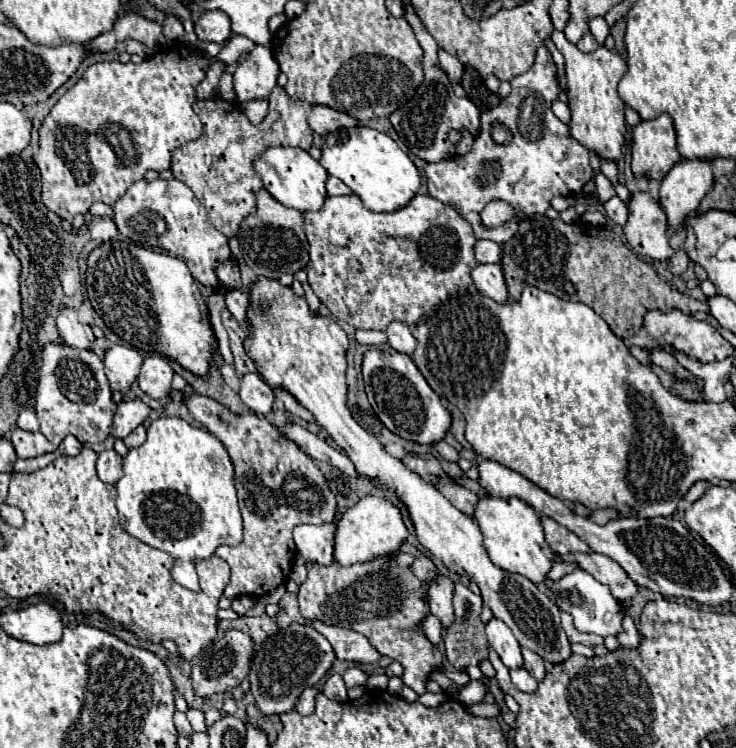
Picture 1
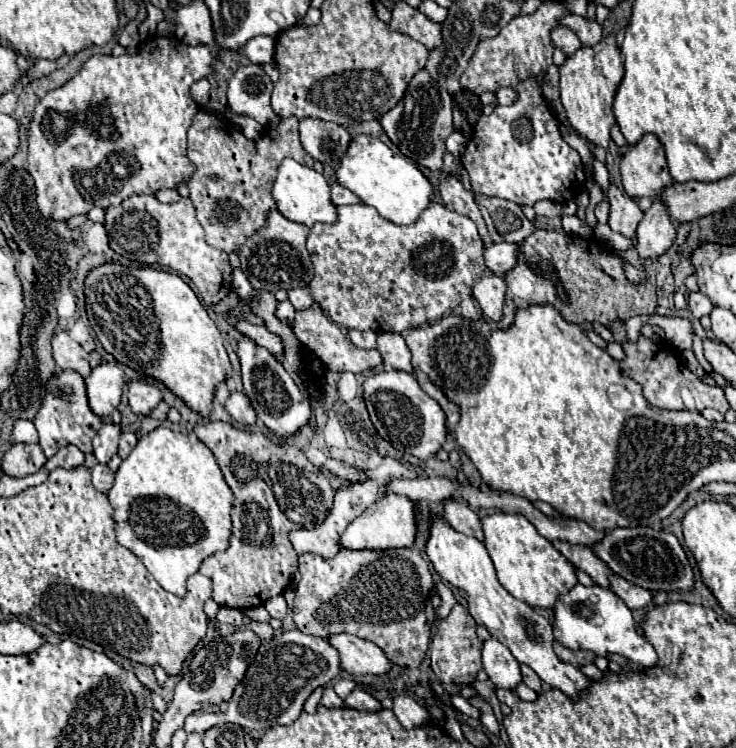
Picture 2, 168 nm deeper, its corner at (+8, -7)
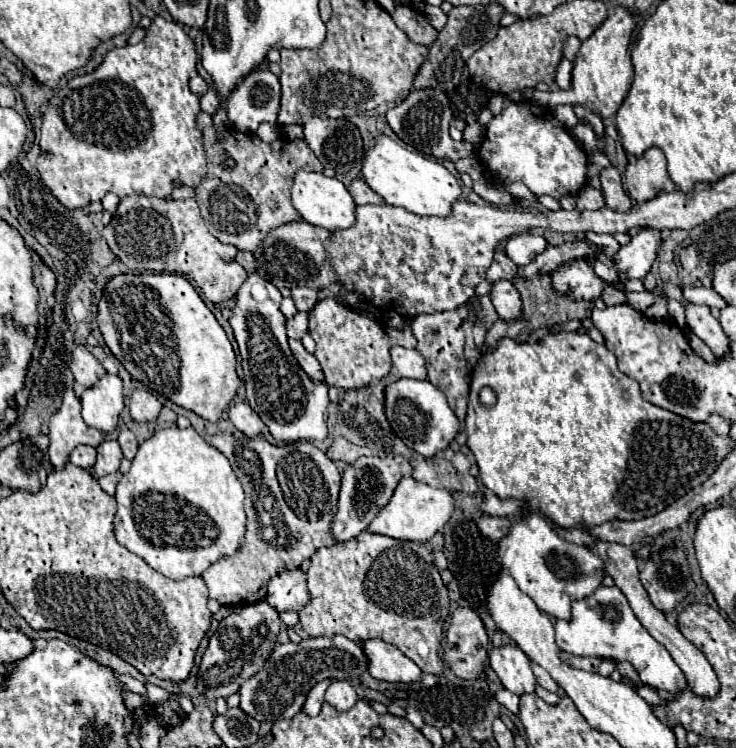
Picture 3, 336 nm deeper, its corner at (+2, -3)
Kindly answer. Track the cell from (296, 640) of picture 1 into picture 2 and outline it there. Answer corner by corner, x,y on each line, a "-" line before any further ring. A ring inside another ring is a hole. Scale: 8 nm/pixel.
298,629
286,631
260,645
254,663
248,667
228,703
228,711
218,713
218,723
230,721
244,729
290,725
302,713
308,695
316,687
330,683
340,671
340,655
326,639
306,635

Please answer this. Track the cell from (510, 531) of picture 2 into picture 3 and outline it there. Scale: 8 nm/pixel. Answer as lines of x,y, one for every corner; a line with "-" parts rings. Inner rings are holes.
536,513
524,519
514,519
508,533
498,541
498,553
504,571
512,575
518,589
526,593
540,611
556,619
568,619
572,599
584,599
584,595
590,595
604,577
602,561
590,553
588,547
560,539
548,527
544,517

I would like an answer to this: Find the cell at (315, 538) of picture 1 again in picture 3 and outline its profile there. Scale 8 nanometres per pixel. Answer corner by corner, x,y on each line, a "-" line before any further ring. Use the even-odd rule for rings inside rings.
360,457
342,475
338,511
330,523
330,535
334,541
344,543
362,533
376,513
390,501
396,485
402,477
412,475
412,465
406,457

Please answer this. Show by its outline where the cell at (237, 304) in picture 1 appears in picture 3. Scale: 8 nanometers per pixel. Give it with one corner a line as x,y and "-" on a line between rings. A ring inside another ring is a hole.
288,339
288,345
290,345
290,349
292,349
292,353
294,353
294,357
298,359
298,363
300,363
300,367
312,377
312,379
316,379
316,381
322,381
324,379
324,375
322,375
322,369
320,369
320,363
316,361
316,357
314,355
310,355
306,349
304,349
304,345
302,345
302,341
296,341
296,339

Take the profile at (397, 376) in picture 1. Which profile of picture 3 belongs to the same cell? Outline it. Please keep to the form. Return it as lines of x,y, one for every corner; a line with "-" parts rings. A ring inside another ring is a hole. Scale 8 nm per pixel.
398,379
386,385
384,389
384,413
392,427
392,431
414,451
424,457
434,457
438,451
446,449
456,433
460,431
460,423
454,411
448,405
446,395
434,387
430,381
418,379

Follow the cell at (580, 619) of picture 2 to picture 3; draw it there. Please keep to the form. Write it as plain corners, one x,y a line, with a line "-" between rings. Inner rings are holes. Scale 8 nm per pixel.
600,585
592,595
580,601
572,601
572,619
556,621
556,645
572,655
630,661
634,663
640,681
660,691
676,693
686,687
686,679
680,667
672,661
670,653
640,625
618,587

